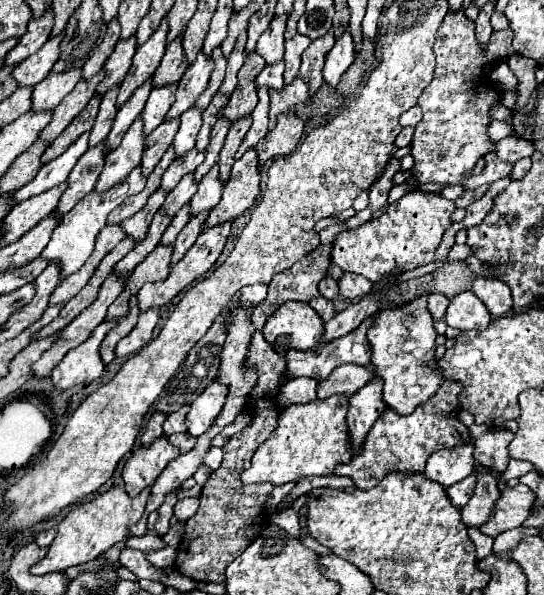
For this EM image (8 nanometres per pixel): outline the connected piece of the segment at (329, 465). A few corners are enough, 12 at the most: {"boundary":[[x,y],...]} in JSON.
{"boundary":[[348,397],[290,405],[242,483],[348,463]]}

